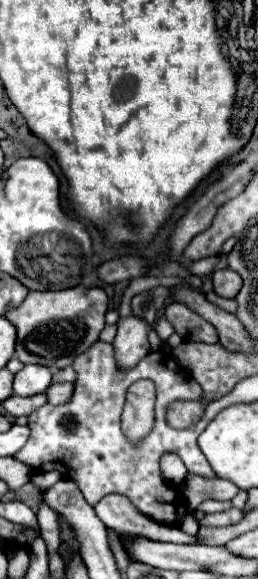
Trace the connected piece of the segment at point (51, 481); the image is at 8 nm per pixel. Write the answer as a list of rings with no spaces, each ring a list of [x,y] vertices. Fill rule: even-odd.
[[[37,471],[31,478],[31,482],[39,490],[47,490],[62,478],[63,474],[59,471],[42,472]]]

